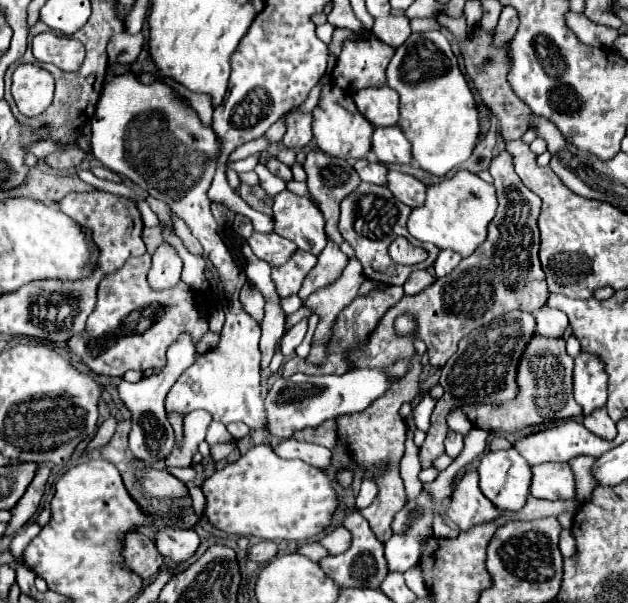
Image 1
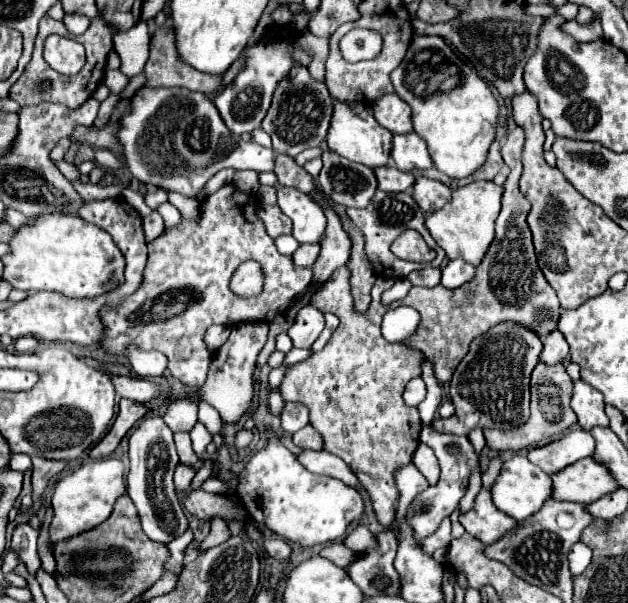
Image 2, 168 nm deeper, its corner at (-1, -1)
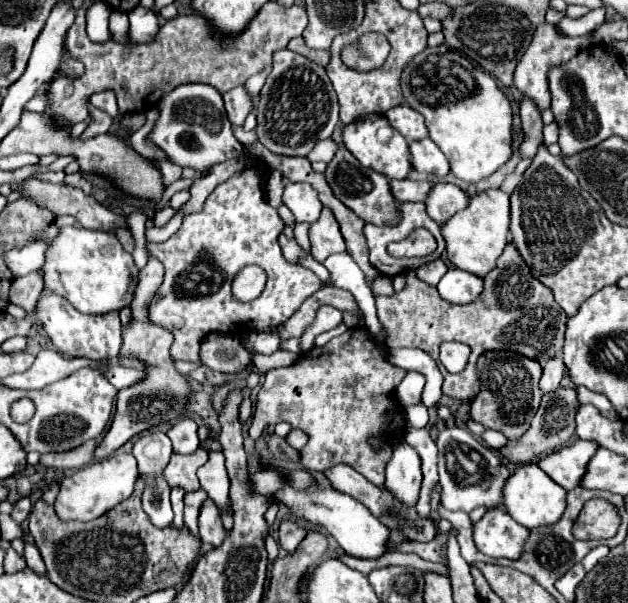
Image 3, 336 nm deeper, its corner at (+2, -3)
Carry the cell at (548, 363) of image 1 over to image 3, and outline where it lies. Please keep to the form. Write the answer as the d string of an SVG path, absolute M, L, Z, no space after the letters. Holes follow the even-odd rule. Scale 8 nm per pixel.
M559 388L551 394L545 394L537 414L533 416L529 430L519 440L513 440L505 448L501 448L501 456L511 460L513 464L527 464L527 462L533 462L545 454L559 450L575 436L577 408L579 408L579 400L577 400L577 392L573 388Z

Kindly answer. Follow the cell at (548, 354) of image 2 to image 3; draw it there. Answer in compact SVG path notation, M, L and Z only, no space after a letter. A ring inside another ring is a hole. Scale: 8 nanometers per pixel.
M559 356L547 360L543 364L543 376L541 376L541 382L539 382L539 388L543 392L555 392L559 388L559 382L563 378L563 372L565 372L565 364Z

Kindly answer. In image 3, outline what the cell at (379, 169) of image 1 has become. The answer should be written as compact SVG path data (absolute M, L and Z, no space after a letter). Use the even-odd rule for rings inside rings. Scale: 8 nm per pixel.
M391 180L393 196L399 202L425 202L433 188L433 182L415 182L415 180Z

